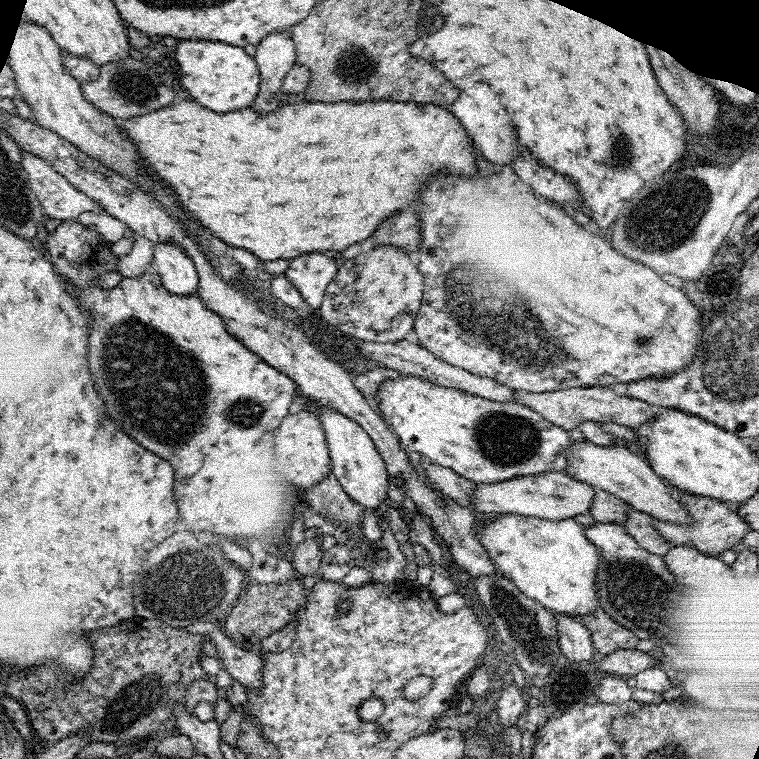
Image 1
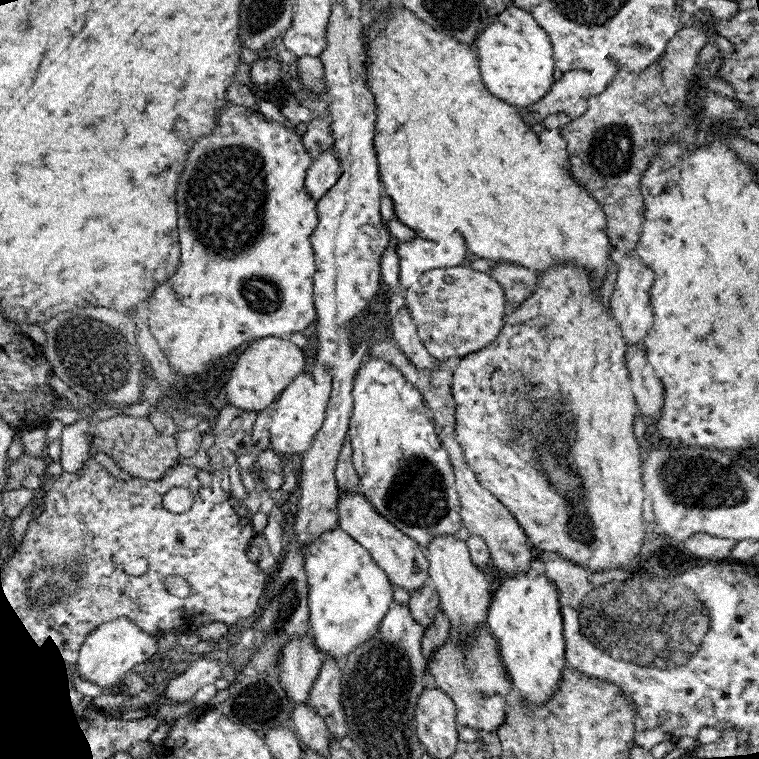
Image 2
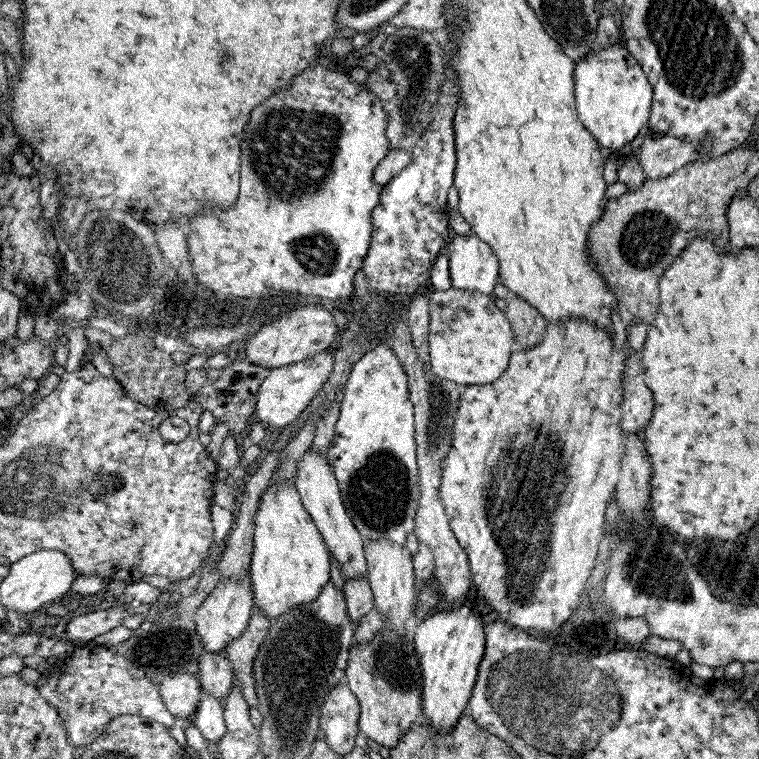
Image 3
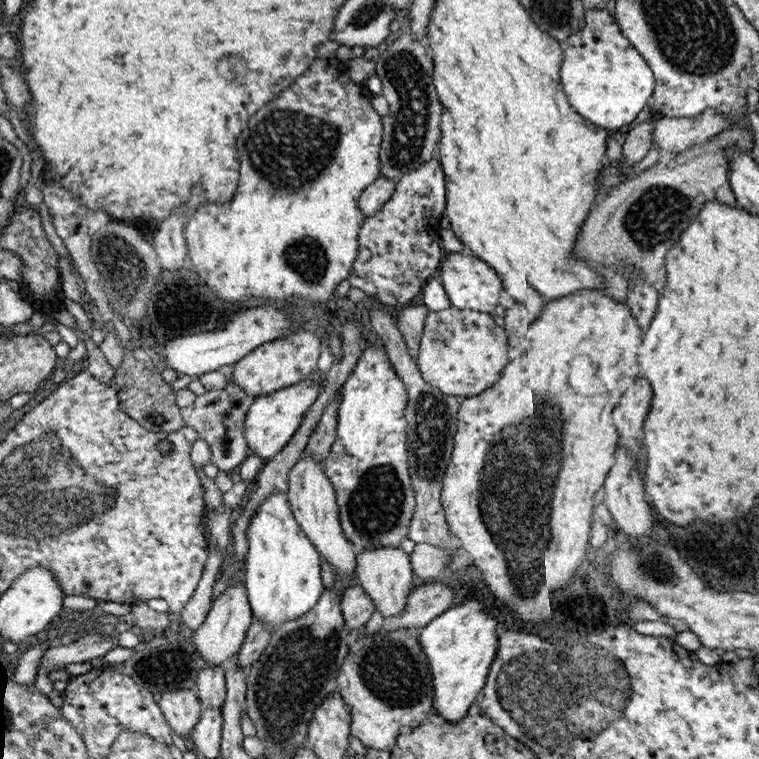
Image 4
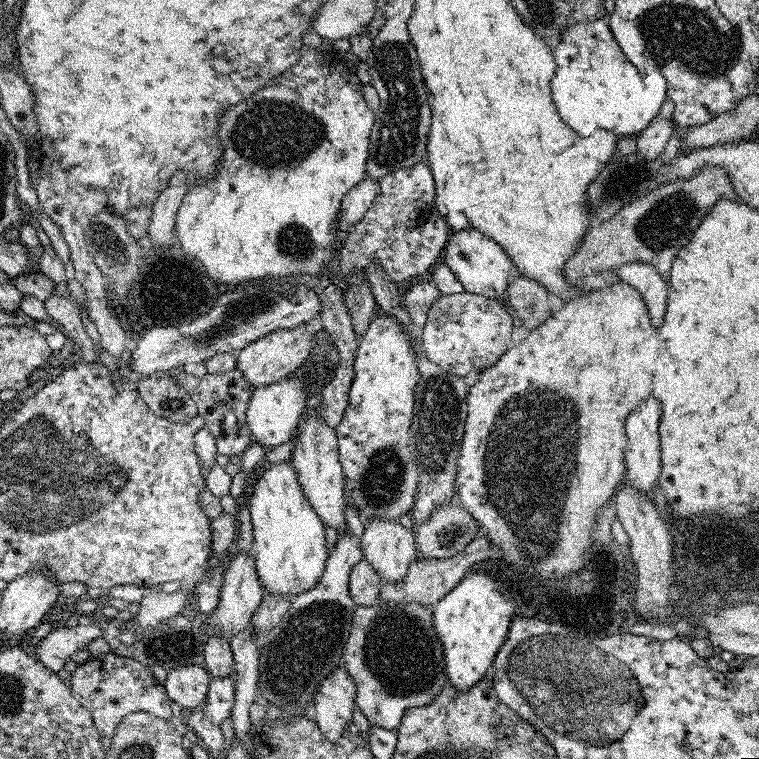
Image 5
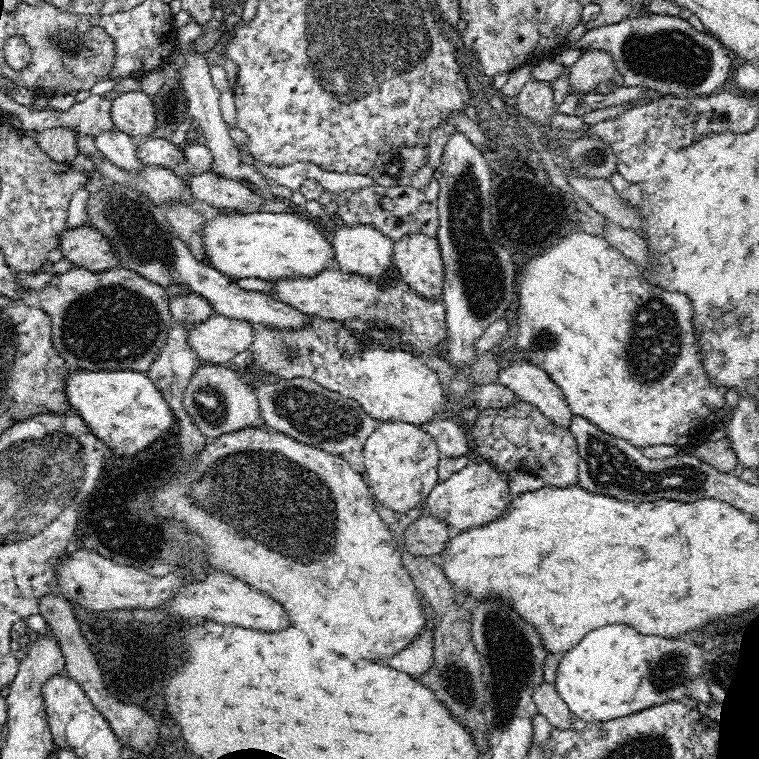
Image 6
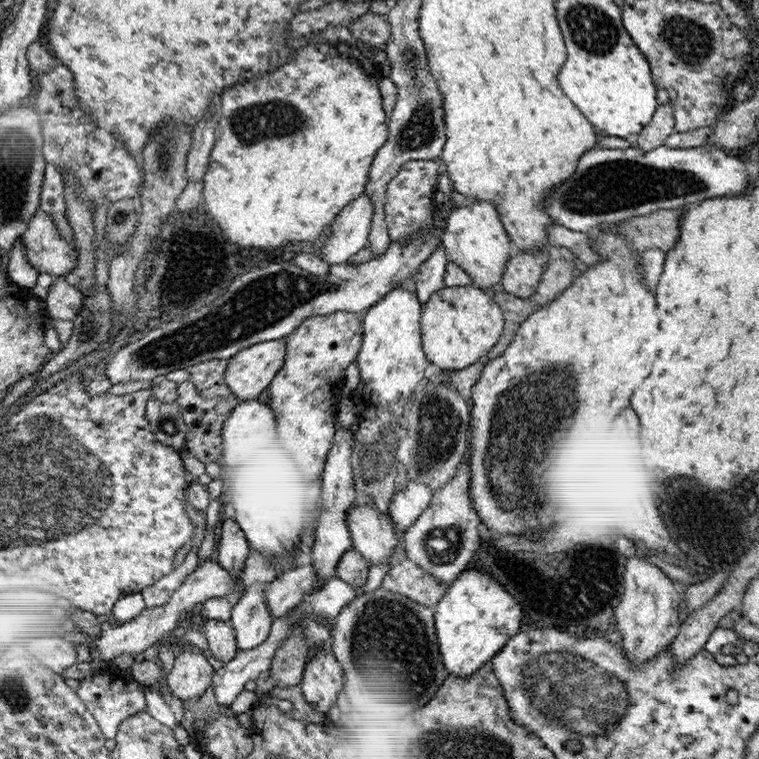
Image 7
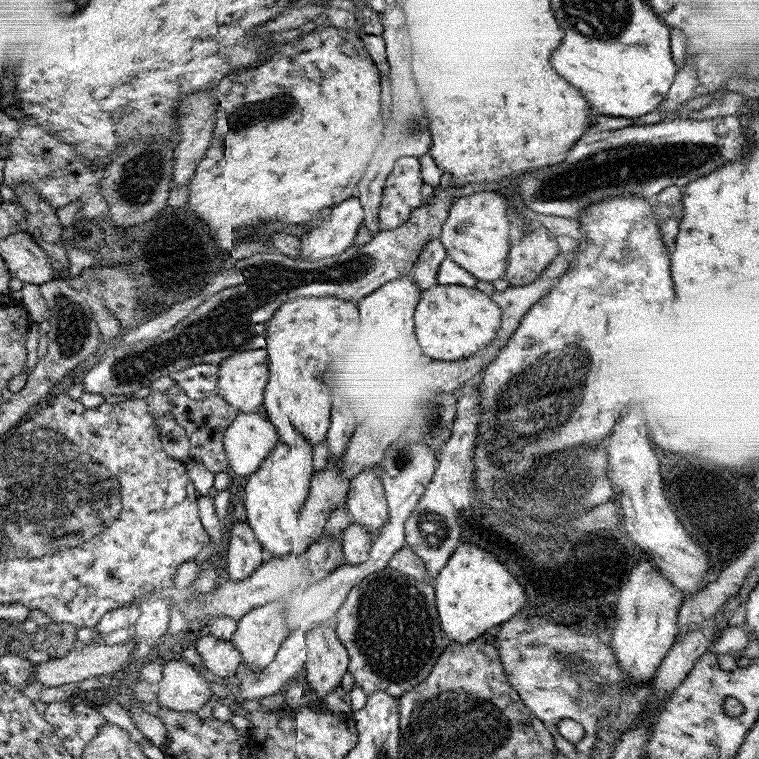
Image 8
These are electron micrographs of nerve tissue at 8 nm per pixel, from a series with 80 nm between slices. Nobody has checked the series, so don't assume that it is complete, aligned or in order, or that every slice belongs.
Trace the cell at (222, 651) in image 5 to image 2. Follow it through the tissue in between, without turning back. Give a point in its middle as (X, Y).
(314, 733)

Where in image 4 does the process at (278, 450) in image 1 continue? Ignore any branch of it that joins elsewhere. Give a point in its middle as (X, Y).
(281, 364)

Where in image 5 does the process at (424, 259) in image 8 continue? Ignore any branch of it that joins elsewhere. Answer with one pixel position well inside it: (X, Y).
(419, 299)

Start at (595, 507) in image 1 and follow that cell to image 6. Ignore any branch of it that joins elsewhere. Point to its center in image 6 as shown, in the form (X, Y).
(191, 309)

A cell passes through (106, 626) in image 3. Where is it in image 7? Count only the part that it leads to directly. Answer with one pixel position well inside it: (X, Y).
(57, 654)

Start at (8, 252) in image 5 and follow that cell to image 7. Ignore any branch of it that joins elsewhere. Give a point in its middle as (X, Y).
(46, 250)

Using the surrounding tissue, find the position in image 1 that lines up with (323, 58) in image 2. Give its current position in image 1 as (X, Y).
(93, 200)

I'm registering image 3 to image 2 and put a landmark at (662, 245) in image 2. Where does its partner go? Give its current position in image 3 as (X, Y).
(670, 342)

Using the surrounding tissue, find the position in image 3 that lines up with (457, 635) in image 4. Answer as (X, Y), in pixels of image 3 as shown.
(453, 631)

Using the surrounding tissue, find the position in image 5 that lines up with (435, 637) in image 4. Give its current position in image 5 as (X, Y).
(441, 619)

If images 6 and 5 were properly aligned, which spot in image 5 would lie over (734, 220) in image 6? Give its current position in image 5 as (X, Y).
(129, 80)

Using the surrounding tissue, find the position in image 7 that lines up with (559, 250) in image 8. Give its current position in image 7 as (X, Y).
(555, 259)

